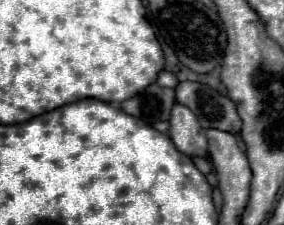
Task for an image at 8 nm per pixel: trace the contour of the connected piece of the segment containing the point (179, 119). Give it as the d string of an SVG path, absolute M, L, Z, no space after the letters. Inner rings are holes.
M174 104L174 106L176 108L172 108L172 116L170 116L170 138L174 146L186 156L206 158L208 138L202 132L202 126L198 126L198 120L186 106L182 104Z

